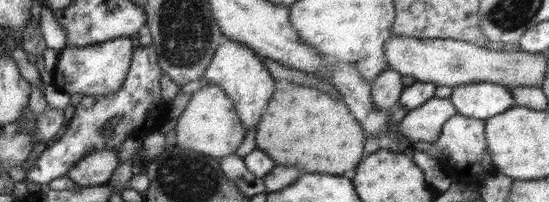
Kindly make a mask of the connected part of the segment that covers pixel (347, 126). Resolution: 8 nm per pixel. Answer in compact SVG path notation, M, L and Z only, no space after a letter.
M288 83L283 89L276 89L271 96L267 111L262 113L256 125L256 145L277 165L299 167L301 173L327 173L343 176L345 171L355 169L363 161L366 133L361 124L353 117L348 107L340 99L335 99L315 87L305 87Z

